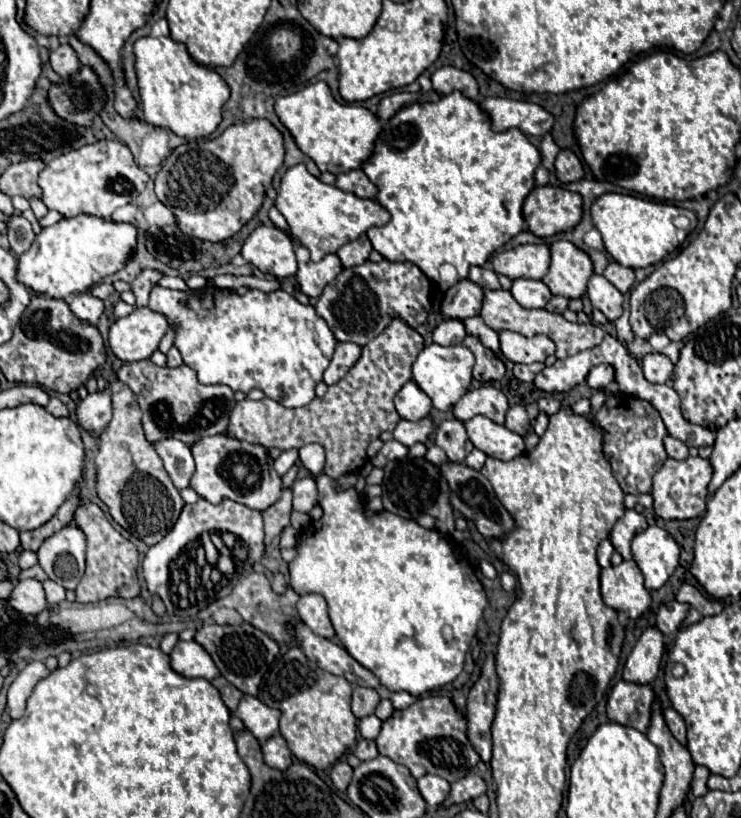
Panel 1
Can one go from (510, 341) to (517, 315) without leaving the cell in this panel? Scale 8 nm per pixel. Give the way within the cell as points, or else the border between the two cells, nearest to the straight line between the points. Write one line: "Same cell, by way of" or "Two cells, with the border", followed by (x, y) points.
Two cells, with the border (498, 333), (501, 330), (510, 330), (527, 338), (538, 335), (547, 336), (547, 338), (550, 338), (555, 343), (556, 350), (554, 354)

